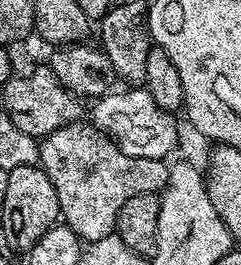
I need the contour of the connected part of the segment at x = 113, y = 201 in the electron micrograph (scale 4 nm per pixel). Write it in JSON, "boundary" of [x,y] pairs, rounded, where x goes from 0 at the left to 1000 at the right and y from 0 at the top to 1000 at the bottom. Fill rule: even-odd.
{"boundary":[[[369,464],[266,472],[170,532],[166,626],[199,657],[249,762],[253,826],[344,913],[386,913],[477,872],[498,777],[564,732],[668,728],[705,653],[693,608],[515,581],[456,513]]]}

